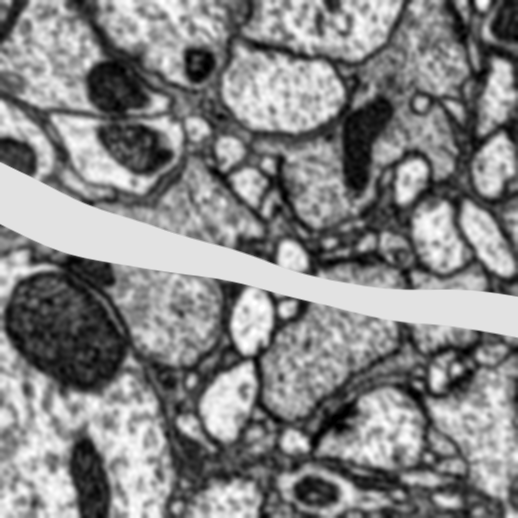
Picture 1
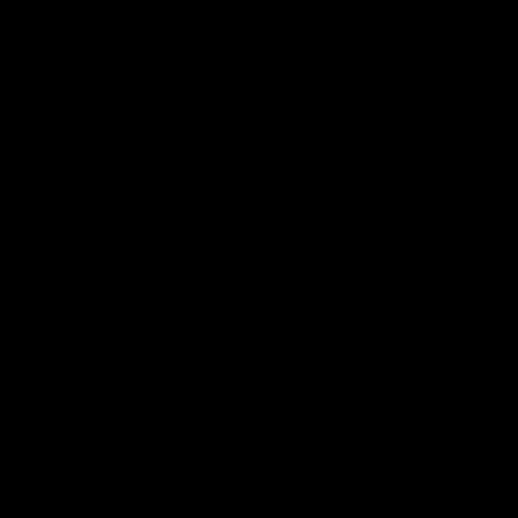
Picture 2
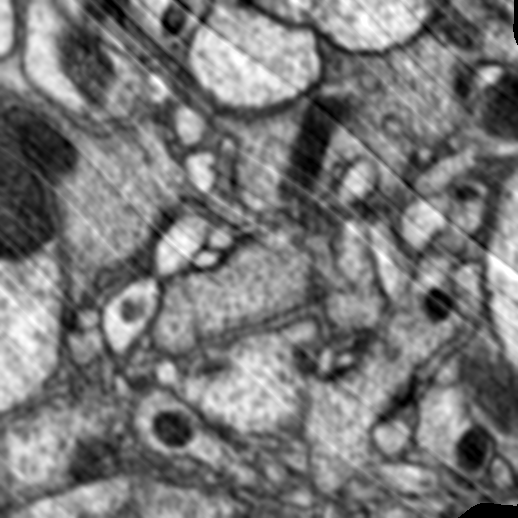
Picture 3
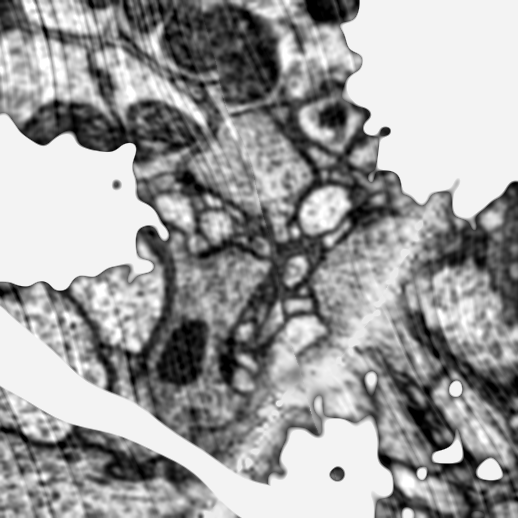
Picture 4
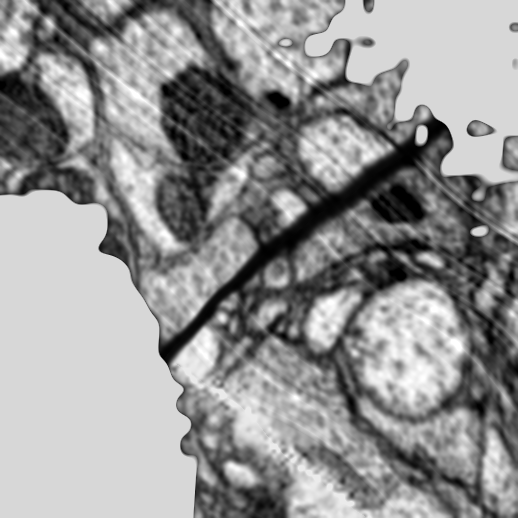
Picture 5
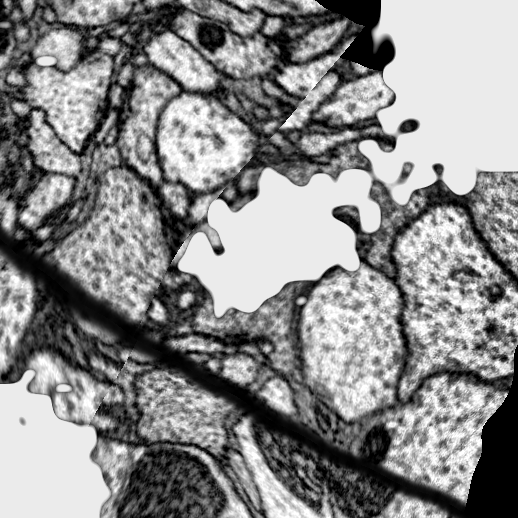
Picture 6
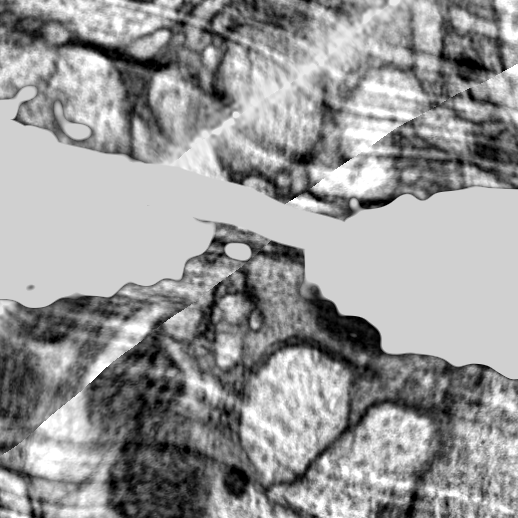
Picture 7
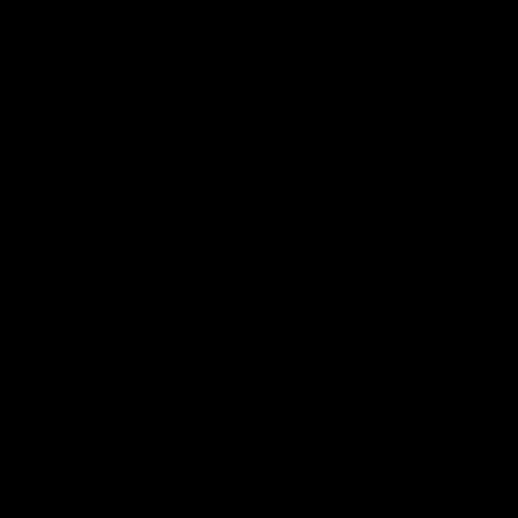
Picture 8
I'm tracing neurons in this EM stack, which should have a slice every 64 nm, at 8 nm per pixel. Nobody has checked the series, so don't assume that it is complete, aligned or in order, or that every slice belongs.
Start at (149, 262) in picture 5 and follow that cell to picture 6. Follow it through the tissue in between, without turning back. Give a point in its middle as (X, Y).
(241, 469)

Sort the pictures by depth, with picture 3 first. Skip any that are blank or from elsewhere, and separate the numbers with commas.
3, 1, 6, 7, 4, 5

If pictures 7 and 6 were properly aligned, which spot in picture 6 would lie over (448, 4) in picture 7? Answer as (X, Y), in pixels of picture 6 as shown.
(157, 13)

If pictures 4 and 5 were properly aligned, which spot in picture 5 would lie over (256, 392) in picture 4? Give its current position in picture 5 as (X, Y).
(445, 270)

